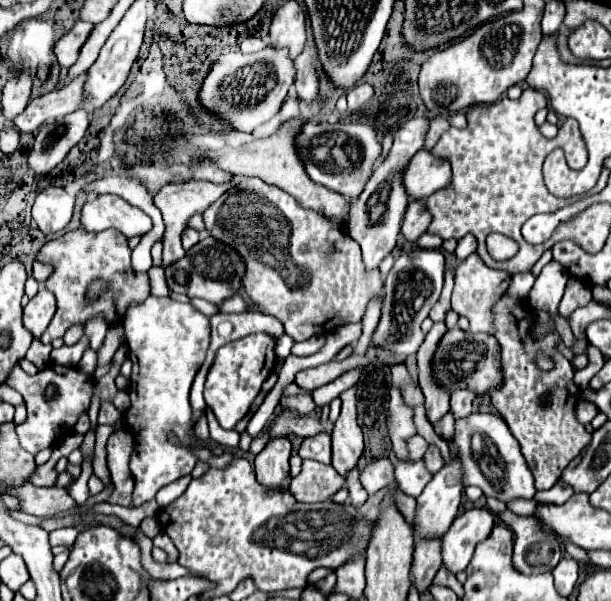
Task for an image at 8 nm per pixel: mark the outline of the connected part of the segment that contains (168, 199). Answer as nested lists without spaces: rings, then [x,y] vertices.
[[[187,181],[187,183],[179,183],[179,185],[169,183],[169,185],[165,185],[165,187],[153,197],[153,201],[155,201],[155,205],[159,207],[159,211],[161,211],[161,215],[163,215],[163,221],[165,221],[163,265],[161,265],[163,269],[185,257],[185,251],[183,251],[183,247],[181,247],[181,233],[183,233],[183,229],[187,227],[189,217],[191,217],[193,213],[197,213],[197,211],[203,213],[203,211],[205,211],[215,199],[219,199],[219,195],[223,195],[223,193],[229,189],[229,185],[233,185],[233,183],[235,183],[235,181],[231,181],[231,183],[227,183],[227,185],[215,185],[215,183],[207,183],[207,181]]]

